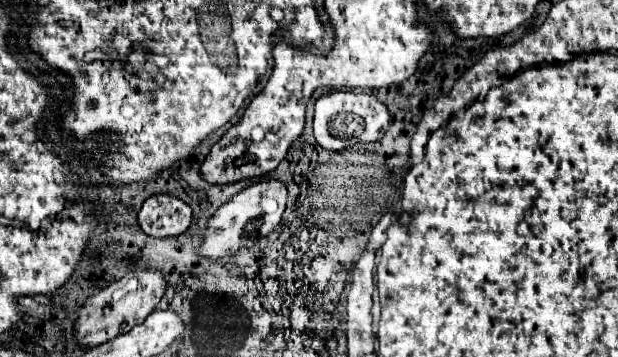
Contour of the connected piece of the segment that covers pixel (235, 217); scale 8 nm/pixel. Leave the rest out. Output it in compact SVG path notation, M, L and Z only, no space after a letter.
M265 180L265 182L257 182L249 188L245 188L243 192L239 192L237 196L233 196L227 204L223 204L207 222L207 228L203 232L205 240L199 246L199 256L215 262L219 258L225 256L235 256L237 250L241 248L243 242L243 230L245 226L253 220L253 218L261 218L261 236L267 236L281 220L281 214L285 210L285 200L287 200L287 188L279 182L279 180Z

